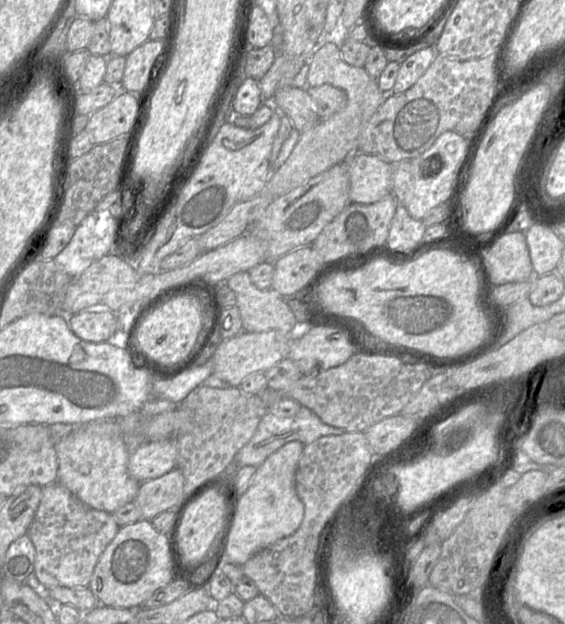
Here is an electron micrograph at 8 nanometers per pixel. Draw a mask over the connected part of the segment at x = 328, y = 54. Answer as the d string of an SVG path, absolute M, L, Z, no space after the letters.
M321 43L317 47L308 61L305 88L330 84L346 93L347 104L344 109L327 120L320 120L316 126L301 133L288 159L268 179L265 192L273 198L306 184L310 179L351 156L356 151L357 140L362 130L384 102L386 94L380 91L377 81L368 75L364 67L347 64L342 58L340 45L341 43Z

